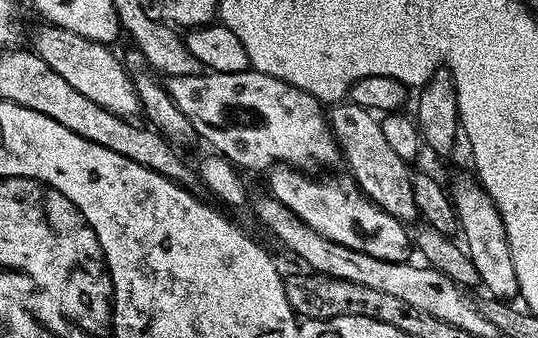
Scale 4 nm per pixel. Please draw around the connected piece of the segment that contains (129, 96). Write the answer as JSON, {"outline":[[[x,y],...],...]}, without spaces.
{"outline":[[[46,25],[43,28],[38,46],[40,57],[52,71],[62,76],[70,87],[111,111],[116,117],[133,120],[141,114],[140,99],[131,77],[124,69],[121,58],[117,54],[115,56],[109,46],[74,35],[73,32],[56,26]]]}

